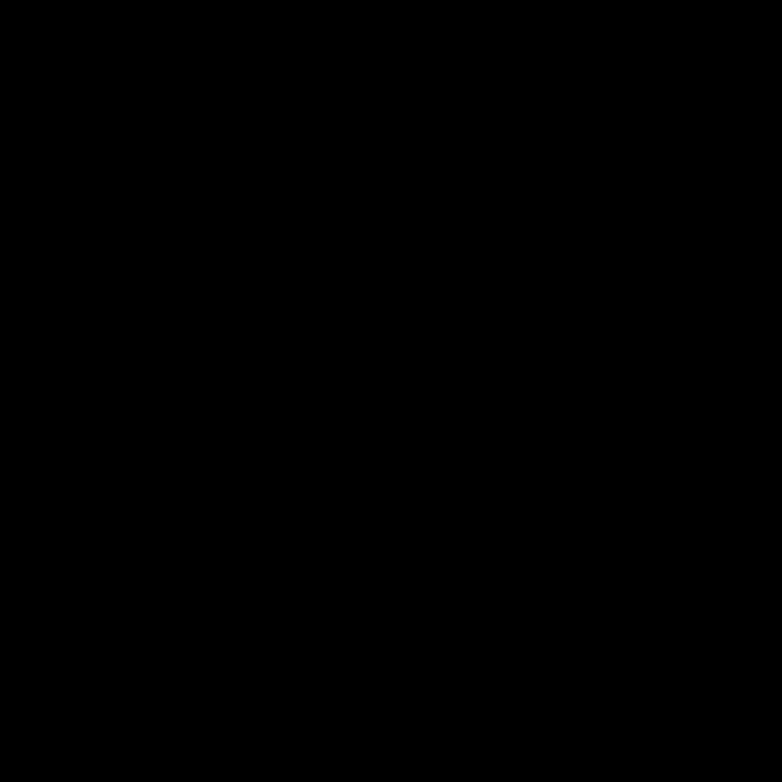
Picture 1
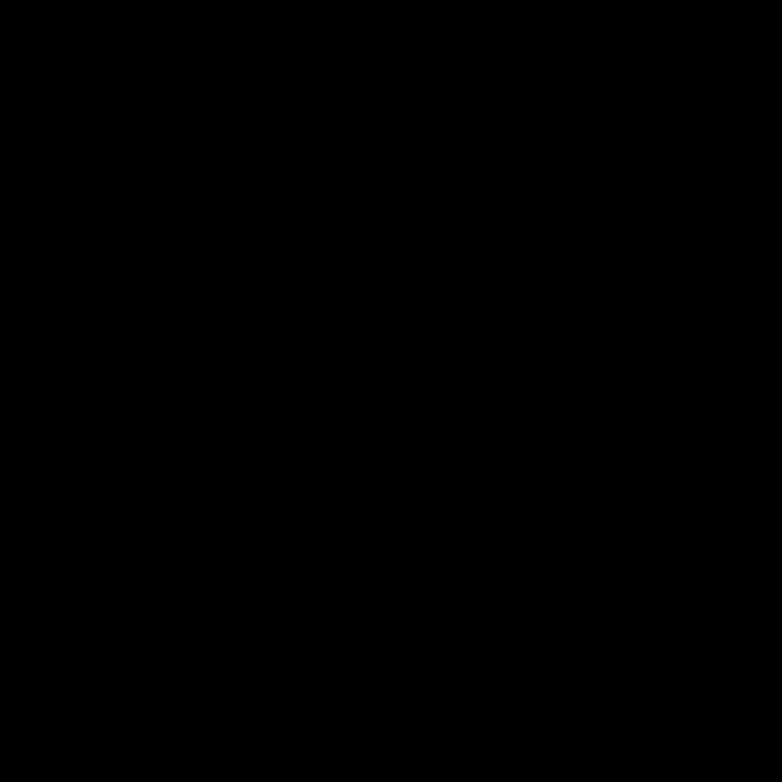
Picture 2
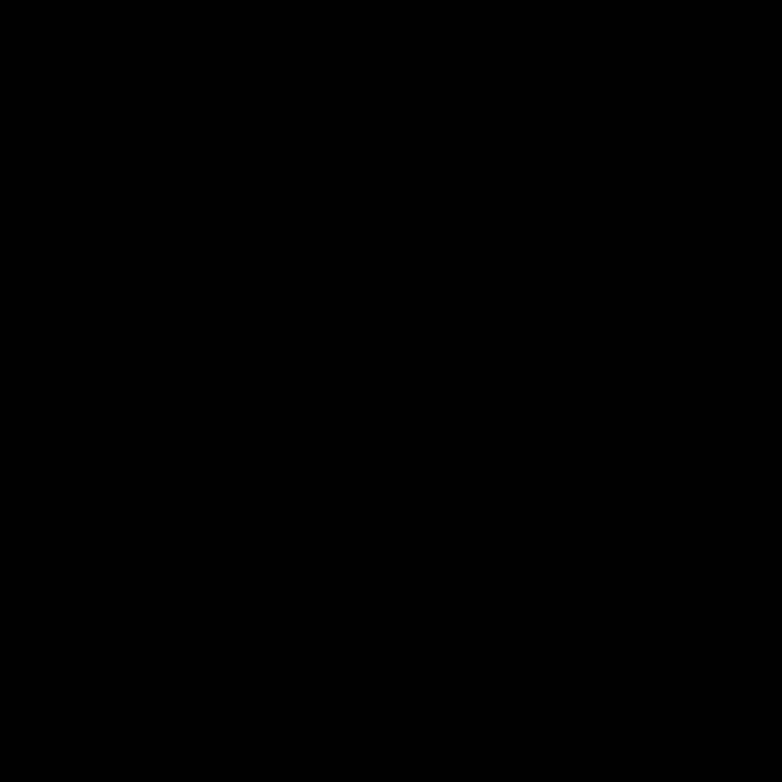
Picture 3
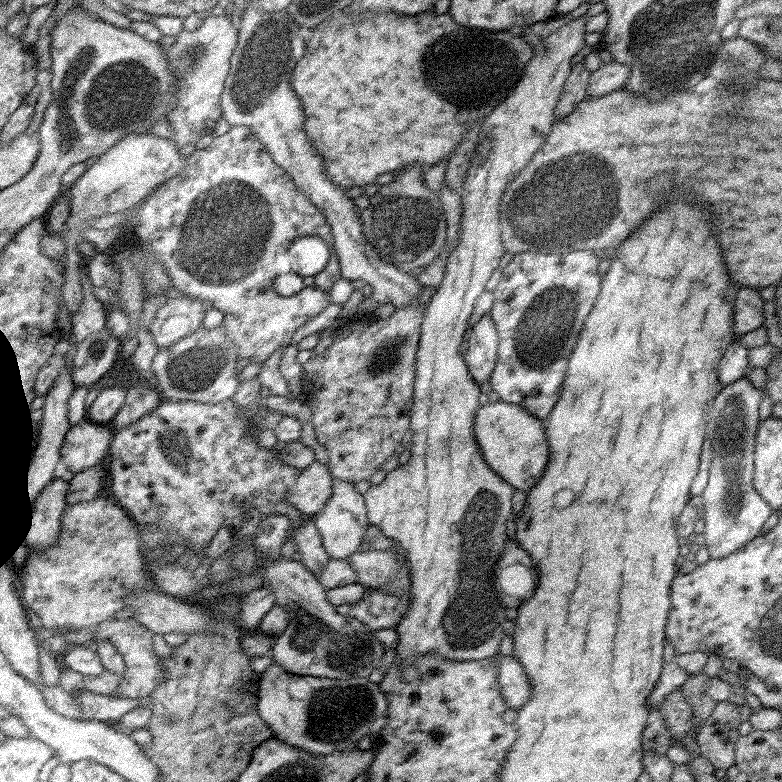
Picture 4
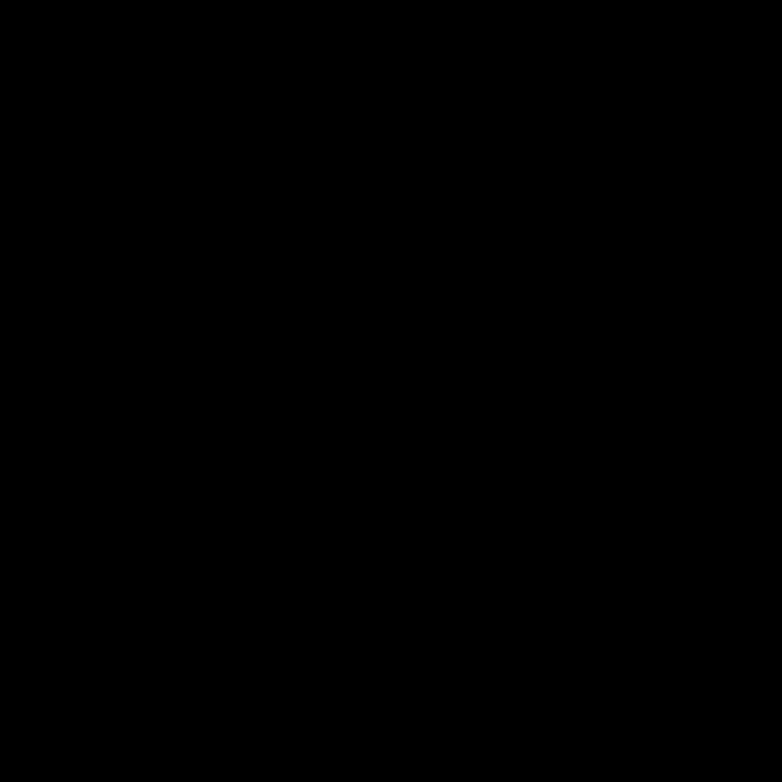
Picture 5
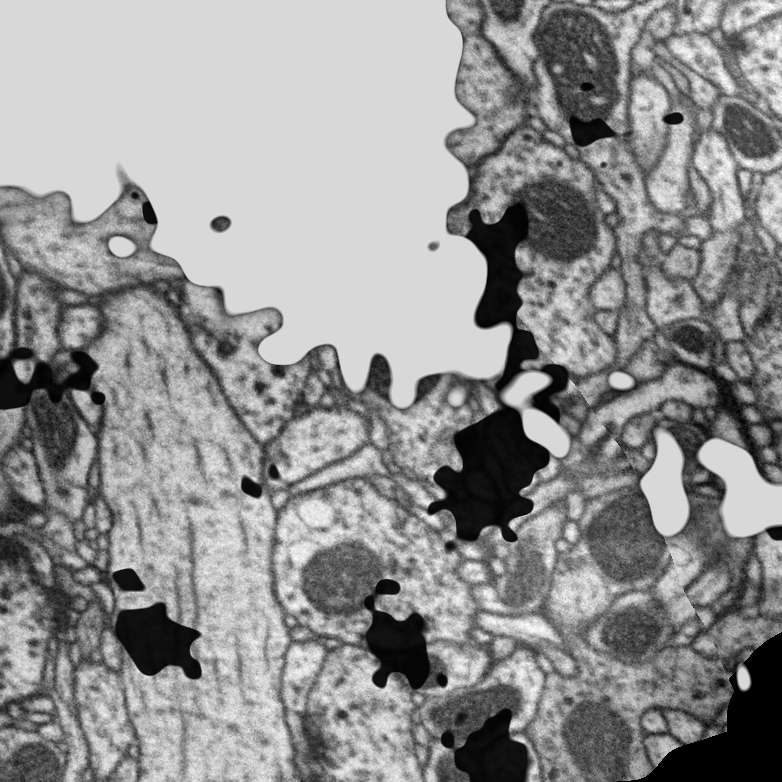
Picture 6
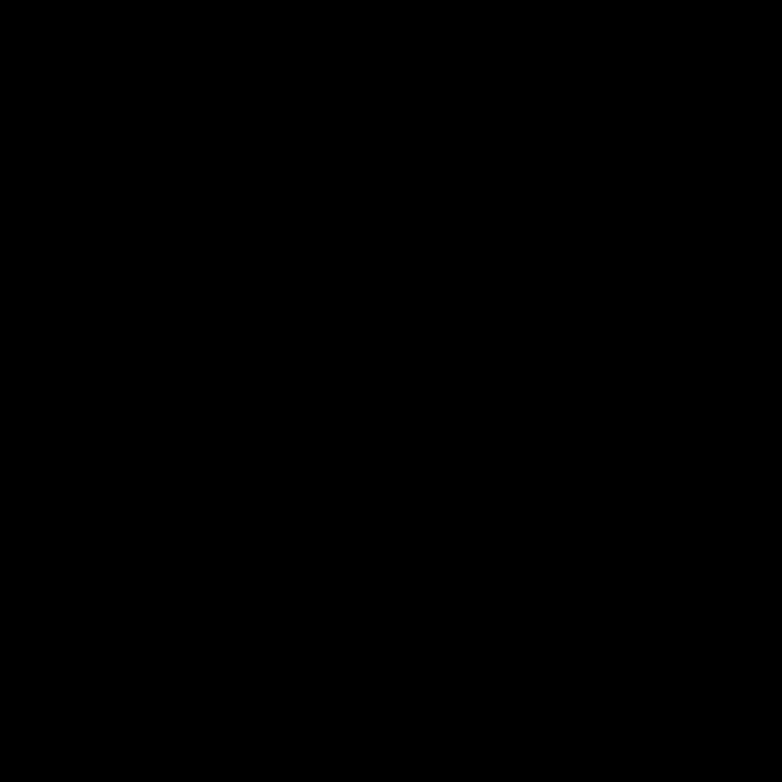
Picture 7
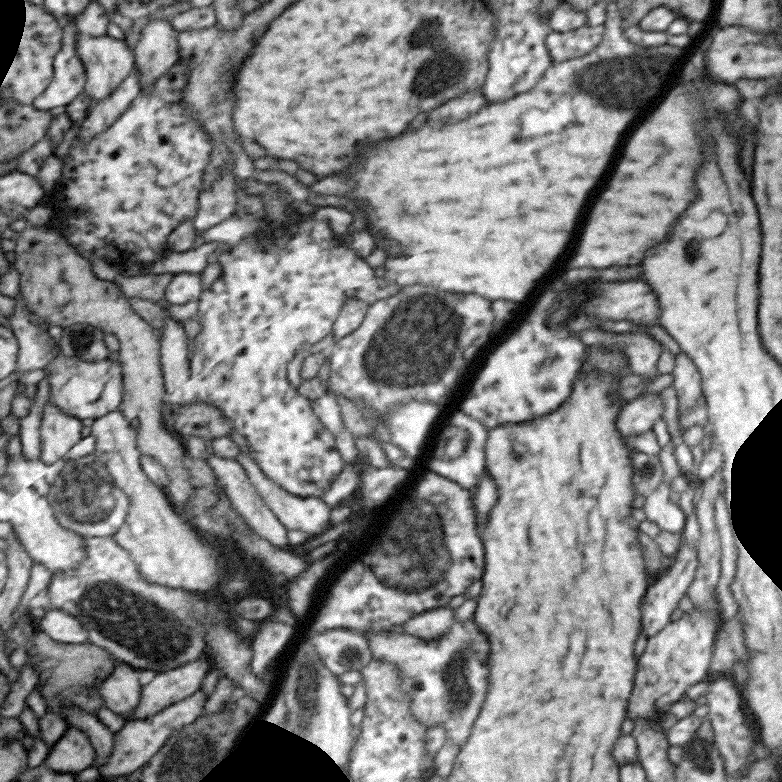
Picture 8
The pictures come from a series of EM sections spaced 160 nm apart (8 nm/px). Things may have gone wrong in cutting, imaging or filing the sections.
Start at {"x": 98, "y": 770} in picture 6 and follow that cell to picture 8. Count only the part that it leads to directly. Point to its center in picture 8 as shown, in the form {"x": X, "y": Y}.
{"x": 680, "y": 655}

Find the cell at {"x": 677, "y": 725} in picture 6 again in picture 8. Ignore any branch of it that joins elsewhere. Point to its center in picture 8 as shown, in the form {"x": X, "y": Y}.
{"x": 74, "y": 753}

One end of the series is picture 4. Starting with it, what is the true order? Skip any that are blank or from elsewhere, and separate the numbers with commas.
4, 6, 8

